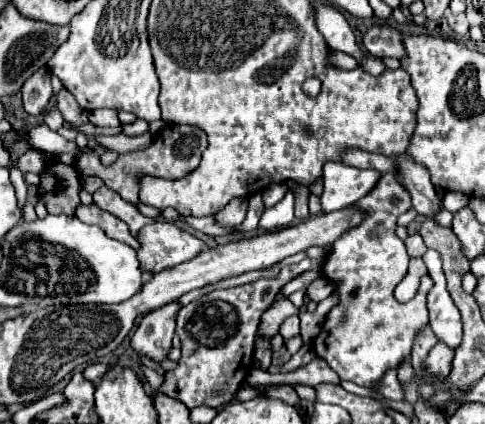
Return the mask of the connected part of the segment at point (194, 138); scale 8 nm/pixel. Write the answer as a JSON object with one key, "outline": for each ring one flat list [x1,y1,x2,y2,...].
{"outline":[[172,125,170,131,172,133,168,133,168,127,162,129,154,137,154,143,148,149,136,151,136,153,128,153,128,155,120,155,118,161,112,163,110,167,104,167,96,153,80,155,76,159,76,169,80,171,82,177,100,177,106,183,106,187,116,191,122,199,126,199,132,205,138,205,140,203,140,199,138,199,138,175,180,179,180,177,192,173,198,167,198,163,200,163,200,155,206,149,206,133,202,129,190,127,190,125]]}

